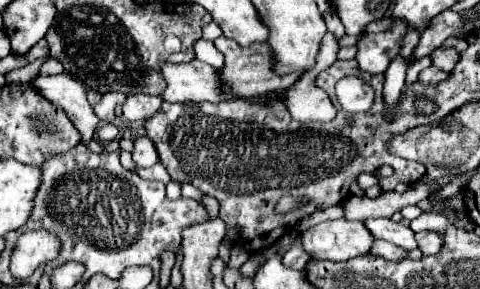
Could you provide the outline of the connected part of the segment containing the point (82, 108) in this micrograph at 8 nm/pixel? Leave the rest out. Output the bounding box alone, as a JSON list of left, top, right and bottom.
[32,73,98,143]

